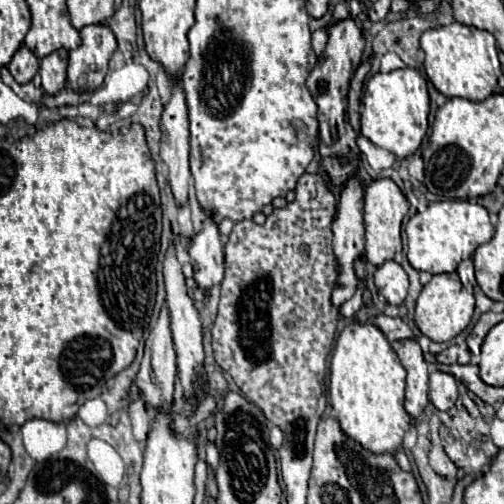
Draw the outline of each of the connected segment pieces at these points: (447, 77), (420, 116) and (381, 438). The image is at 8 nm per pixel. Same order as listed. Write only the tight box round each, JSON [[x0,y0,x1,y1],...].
[[421,23,502,101],[361,67,429,159],[329,321,411,453]]

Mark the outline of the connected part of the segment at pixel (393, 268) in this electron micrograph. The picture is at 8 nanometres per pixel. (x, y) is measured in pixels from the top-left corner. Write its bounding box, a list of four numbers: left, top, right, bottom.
[375,261,409,305]

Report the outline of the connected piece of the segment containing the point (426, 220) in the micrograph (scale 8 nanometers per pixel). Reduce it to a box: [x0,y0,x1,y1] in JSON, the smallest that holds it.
[407,201,493,273]

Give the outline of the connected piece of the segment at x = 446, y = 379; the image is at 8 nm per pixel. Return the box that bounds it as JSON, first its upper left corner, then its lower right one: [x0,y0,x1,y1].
[429,371,457,411]

